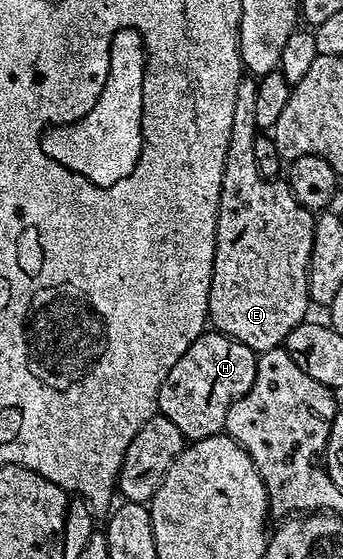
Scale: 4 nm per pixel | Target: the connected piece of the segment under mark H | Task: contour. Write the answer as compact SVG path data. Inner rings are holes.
M206 333L199 336L191 349L187 349L187 353L183 353L183 357L165 373L157 398L157 411L174 423L186 440L222 434L231 405L243 397L255 381L257 357L258 352L228 335Z

